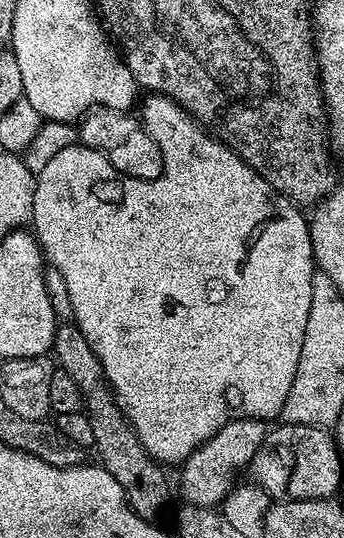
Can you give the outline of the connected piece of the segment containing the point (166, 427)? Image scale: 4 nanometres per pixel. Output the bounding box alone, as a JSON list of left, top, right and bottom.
[30,93,317,465]

